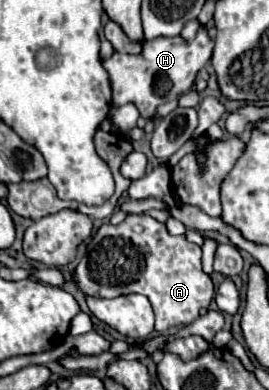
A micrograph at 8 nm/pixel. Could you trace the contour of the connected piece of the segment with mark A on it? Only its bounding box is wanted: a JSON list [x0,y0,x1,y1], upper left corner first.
[73,213,215,333]

